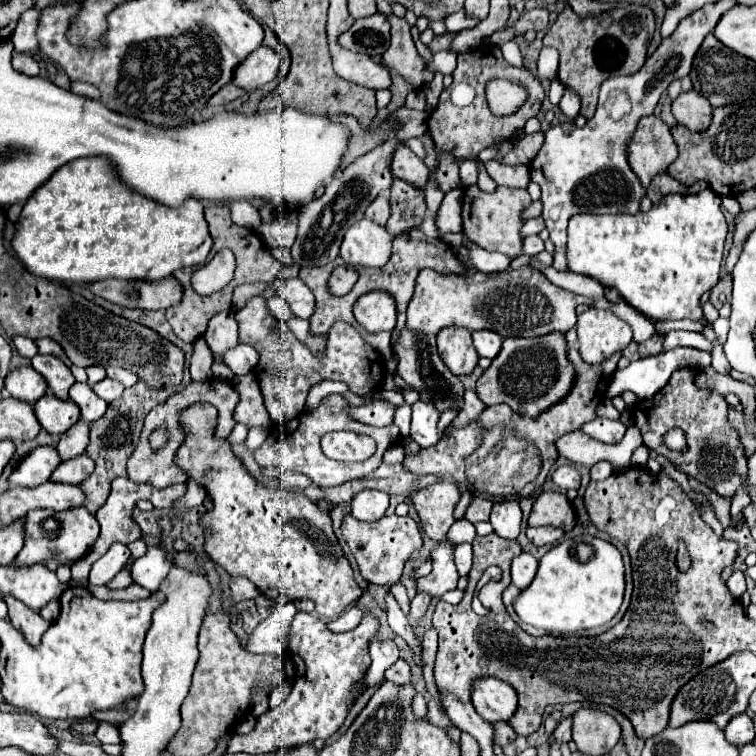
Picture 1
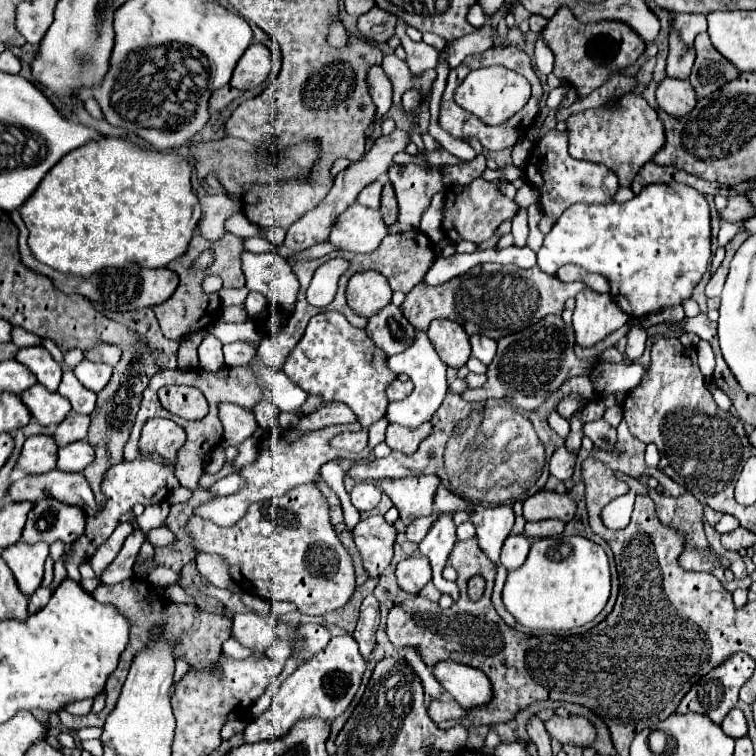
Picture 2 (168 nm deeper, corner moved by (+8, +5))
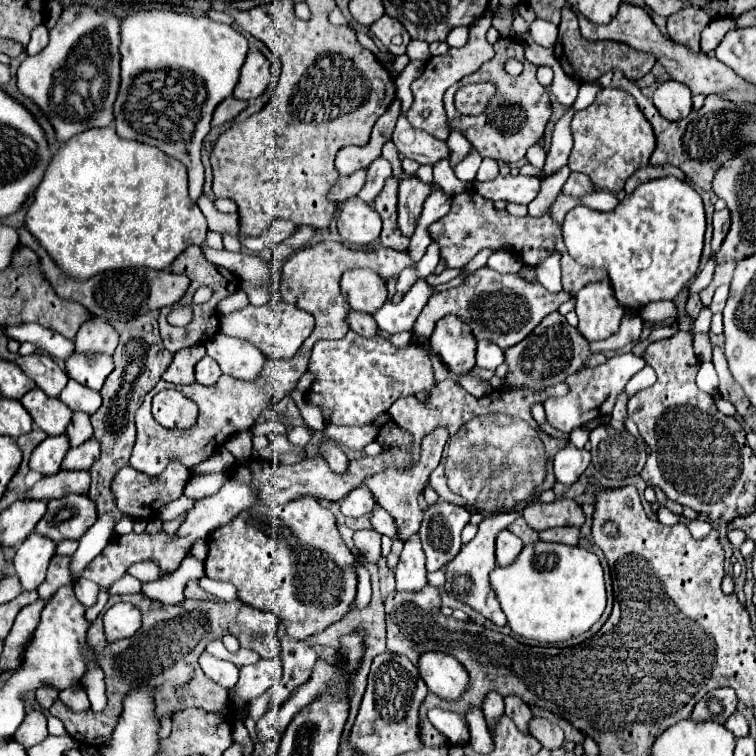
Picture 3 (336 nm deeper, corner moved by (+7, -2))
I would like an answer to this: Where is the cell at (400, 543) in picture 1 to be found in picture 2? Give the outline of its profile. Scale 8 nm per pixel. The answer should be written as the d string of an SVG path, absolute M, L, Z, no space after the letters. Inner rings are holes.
M381 515L361 519L353 531L353 541L363 557L369 577L377 577L393 559L395 527L385 523Z

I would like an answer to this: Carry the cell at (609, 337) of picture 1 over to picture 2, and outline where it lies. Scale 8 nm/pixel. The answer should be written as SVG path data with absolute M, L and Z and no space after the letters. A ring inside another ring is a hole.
M587 287L575 297L575 301L577 307L573 311L573 329L581 347L595 345L615 329L623 327L629 319L607 293L597 293Z

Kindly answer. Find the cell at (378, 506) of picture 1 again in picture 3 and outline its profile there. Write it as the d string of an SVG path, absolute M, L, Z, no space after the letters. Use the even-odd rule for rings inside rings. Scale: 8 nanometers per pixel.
M358 486L352 494L344 496L340 500L340 510L344 516L352 516L352 518L360 518L364 514L370 514L376 506L376 500L372 496L372 492L368 492L366 486Z

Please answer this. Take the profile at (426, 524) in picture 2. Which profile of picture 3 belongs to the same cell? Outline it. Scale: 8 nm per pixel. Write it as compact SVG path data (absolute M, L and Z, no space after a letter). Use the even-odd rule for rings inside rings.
M376 506L376 510L372 512L370 520L372 520L372 528L378 530L380 534L386 534L386 536L390 536L390 538L394 538L396 534L398 534L396 522L394 522L392 516L390 516L388 512L384 512L380 506Z

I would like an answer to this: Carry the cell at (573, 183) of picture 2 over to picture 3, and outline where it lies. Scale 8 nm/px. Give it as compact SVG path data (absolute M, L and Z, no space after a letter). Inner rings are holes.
M572 172L570 178L566 180L566 184L562 186L562 194L578 198L578 200L584 198L584 196L588 196L588 194L592 194L594 190L596 188L594 188L592 180L586 174L582 174L582 172Z

